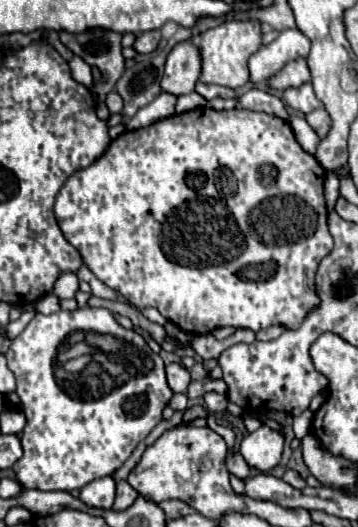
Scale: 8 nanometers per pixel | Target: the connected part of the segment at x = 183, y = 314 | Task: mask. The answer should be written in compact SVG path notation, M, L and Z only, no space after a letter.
M197 108L191 112L175 114L167 120L159 120L139 130L127 130L117 136L101 158L97 158L89 168L75 172L65 182L55 202L55 218L63 236L69 240L71 246L75 246L75 250L79 250L85 266L103 284L119 292L129 304L139 310L147 306L157 308L183 332L201 336L221 326L249 328L257 332L275 324L283 324L287 330L291 330L299 328L299 324L303 324L303 316L307 316L307 312L311 312L311 308L319 304L319 296L315 296L315 272L319 268L319 262L333 248L333 236L327 230L327 210L323 200L325 178L325 168L315 160L315 156L307 154L297 144L289 122L265 112L253 112L245 108L221 112L213 108Z

